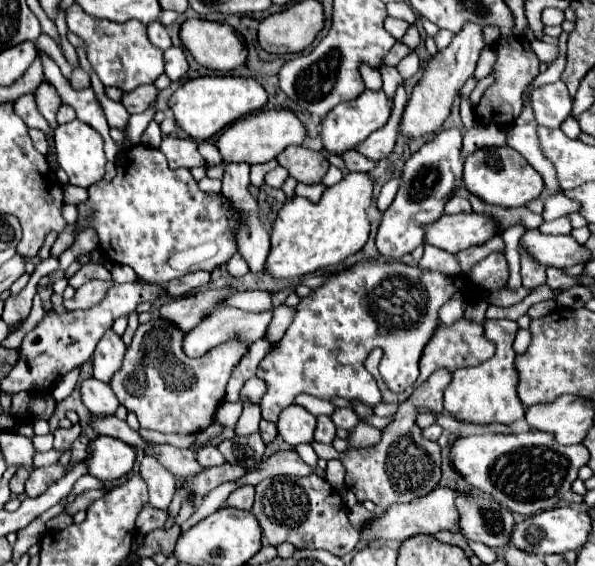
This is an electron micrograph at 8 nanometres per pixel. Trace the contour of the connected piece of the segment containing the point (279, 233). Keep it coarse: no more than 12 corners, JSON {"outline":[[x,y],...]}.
{"outline":[[348,173],[316,205],[286,201],[266,271],[294,279],[368,239],[372,179]]}

